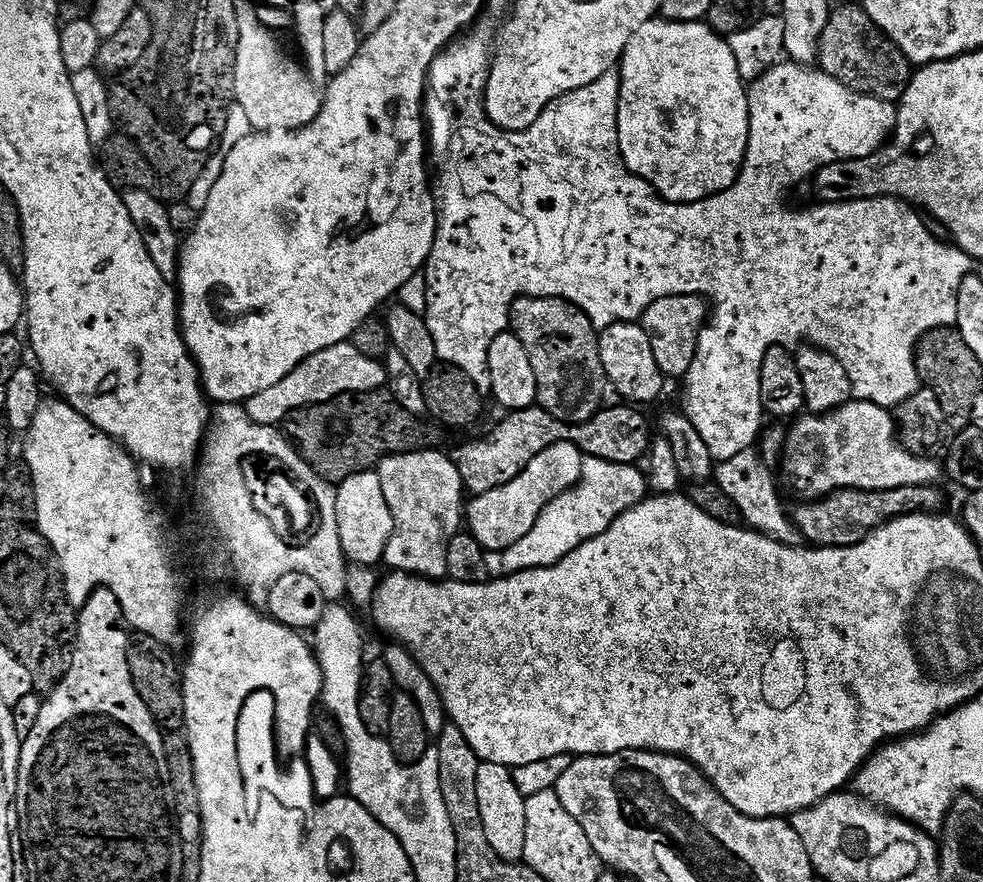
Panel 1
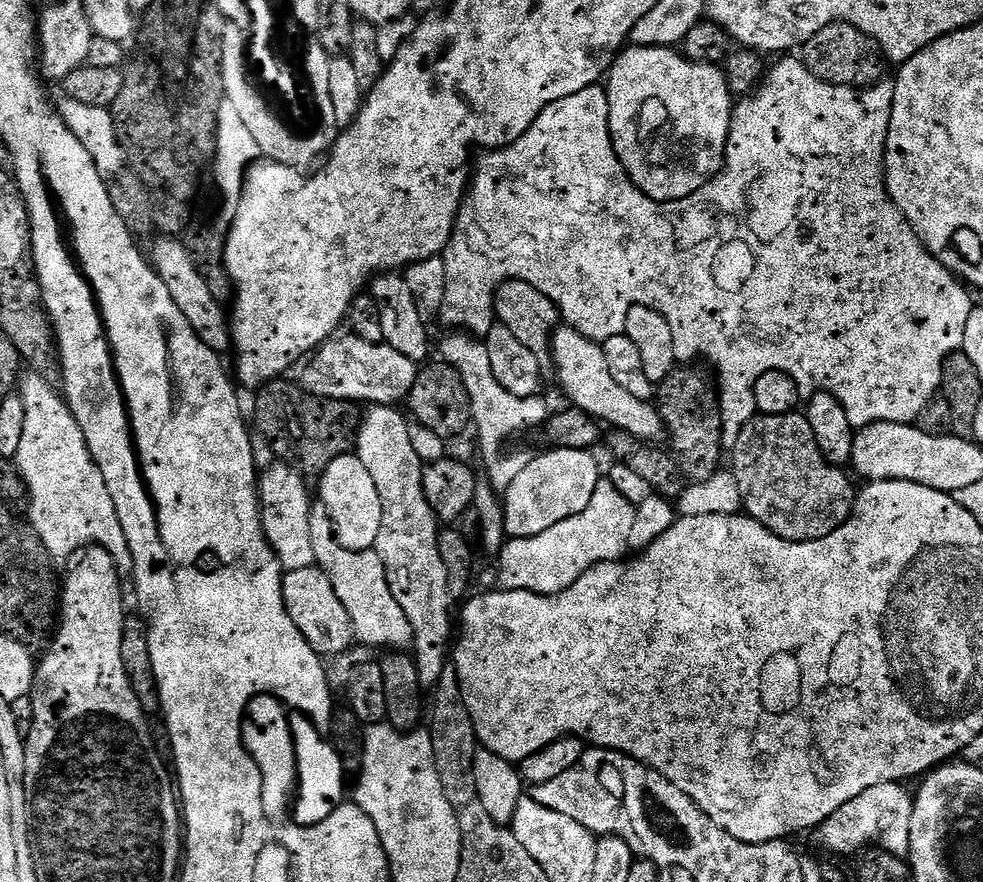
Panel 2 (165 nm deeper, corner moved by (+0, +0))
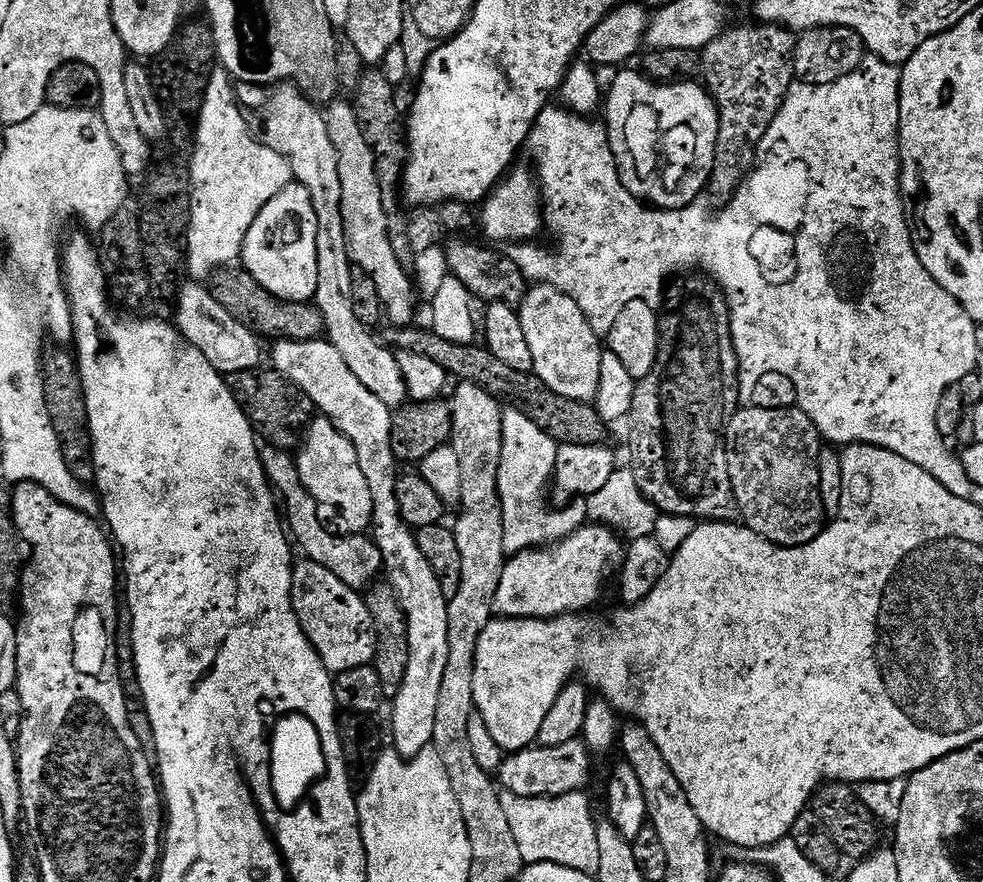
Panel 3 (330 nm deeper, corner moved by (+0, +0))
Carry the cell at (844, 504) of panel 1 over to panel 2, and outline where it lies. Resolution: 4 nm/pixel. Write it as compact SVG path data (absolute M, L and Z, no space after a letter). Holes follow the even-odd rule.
M803 411L753 415L740 429L730 452L730 468L736 475L738 490L741 491L743 511L778 538L789 540L792 544L819 542L822 538L834 534L851 518L852 508L856 504L857 485L852 485L853 477L848 477L843 467L837 467L823 456Z

